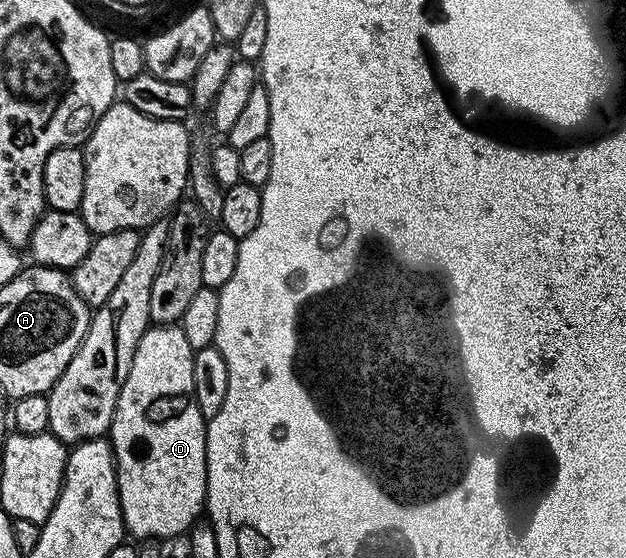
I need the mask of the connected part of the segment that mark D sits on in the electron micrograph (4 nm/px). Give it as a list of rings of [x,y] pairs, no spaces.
[[[152,325],[134,349],[130,373],[122,376],[110,442],[116,460],[124,530],[133,540],[160,541],[183,536],[197,526],[206,507],[206,420],[194,397],[194,352],[178,325]]]

